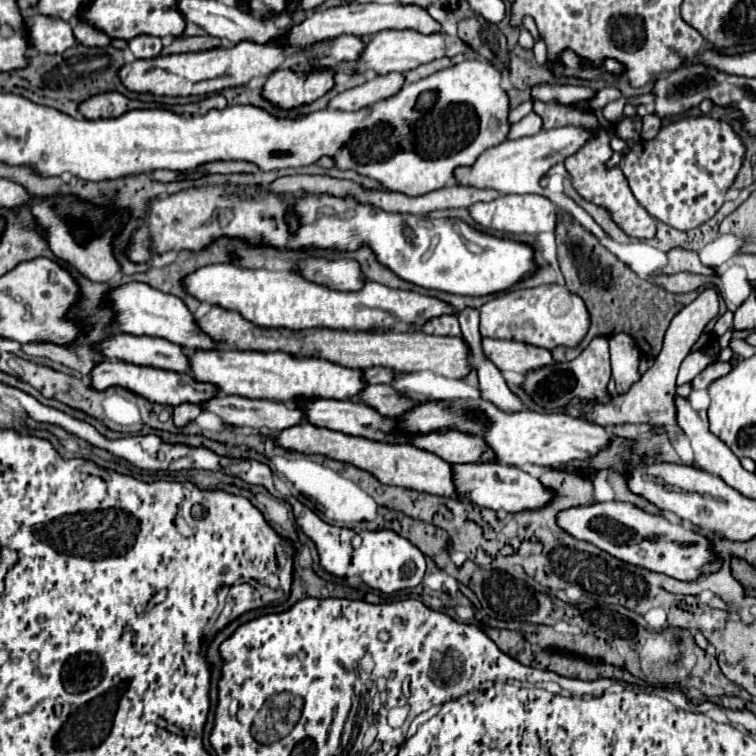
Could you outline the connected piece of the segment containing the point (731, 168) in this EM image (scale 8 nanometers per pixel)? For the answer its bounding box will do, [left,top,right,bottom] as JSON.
[620,115,744,231]

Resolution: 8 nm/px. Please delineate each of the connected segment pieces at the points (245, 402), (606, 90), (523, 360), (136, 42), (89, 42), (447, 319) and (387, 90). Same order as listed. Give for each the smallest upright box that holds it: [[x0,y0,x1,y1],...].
[[200,395,304,431],[588,87,622,109],[482,339,556,373],[128,35,162,59],[74,21,112,47],[418,312,462,337],[330,73,406,111]]

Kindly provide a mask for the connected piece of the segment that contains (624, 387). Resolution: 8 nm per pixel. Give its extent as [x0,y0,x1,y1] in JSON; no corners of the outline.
[610,335,640,393]

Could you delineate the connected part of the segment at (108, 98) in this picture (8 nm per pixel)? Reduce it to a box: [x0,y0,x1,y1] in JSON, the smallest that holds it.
[80,91,128,119]

